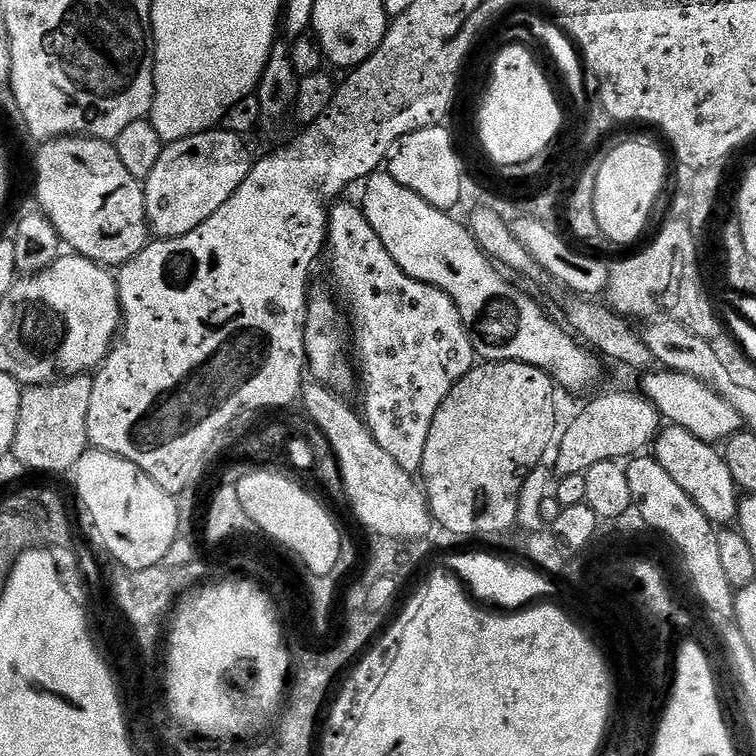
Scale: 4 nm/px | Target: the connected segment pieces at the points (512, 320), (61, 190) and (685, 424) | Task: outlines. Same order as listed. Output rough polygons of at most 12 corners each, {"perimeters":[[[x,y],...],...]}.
{"perimeters":[[[386,170],[364,217],[410,278],[454,298],[481,361],[582,392],[597,357]],[[115,143],[39,145],[36,200],[65,245],[123,266],[150,242]],[[652,370],[643,395],[669,425],[709,442],[741,431],[734,406],[681,372]]]}

